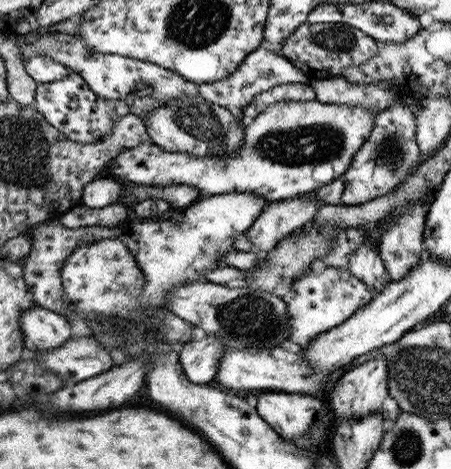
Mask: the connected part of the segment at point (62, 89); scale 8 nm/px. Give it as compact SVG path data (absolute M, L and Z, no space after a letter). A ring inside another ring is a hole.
M68 69L68 75L59 81L50 83L39 83L36 85L37 103L33 103L33 107L44 115L45 120L55 127L63 135L67 135L67 139L83 144L97 142L103 140L111 134L112 126L124 115L129 113L129 104L123 100L107 99L96 95L79 73Z

